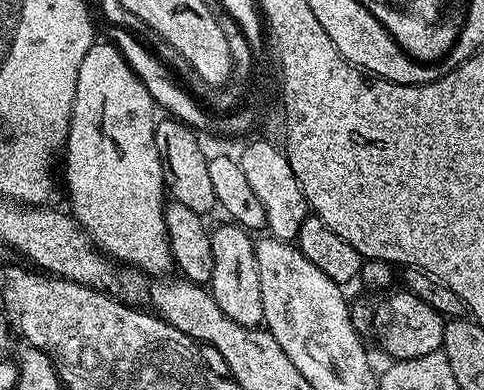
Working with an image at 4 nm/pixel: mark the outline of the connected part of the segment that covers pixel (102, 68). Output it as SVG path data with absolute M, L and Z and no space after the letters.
M94 42L90 50L86 50L86 58L82 58L82 66L78 66L78 86L74 94L74 106L72 107L72 120L68 124L68 139L64 156L64 180L68 183L68 200L72 203L70 215L73 220L80 223L88 239L113 262L119 262L124 266L131 266L149 277L160 278L173 271L172 248L168 245L168 231L164 221L164 210L166 207L166 189L164 186L164 167L158 158L158 146L154 146L154 130L156 129L157 113L152 113L154 101L152 95L146 90L146 86L136 75L126 58L117 50L111 42Z

